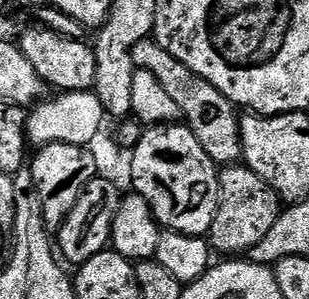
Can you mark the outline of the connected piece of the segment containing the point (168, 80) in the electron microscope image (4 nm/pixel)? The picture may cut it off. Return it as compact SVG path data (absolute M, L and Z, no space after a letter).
M153 36L144 38L136 47L132 47L132 63L135 69L149 71L158 80L160 87L164 87L172 100L175 101L181 120L196 135L200 147L208 151L208 155L219 167L225 167L242 161L242 140L240 139L240 113L236 106L230 102L208 79L200 79L192 67L184 67L176 55L164 51L160 43Z

